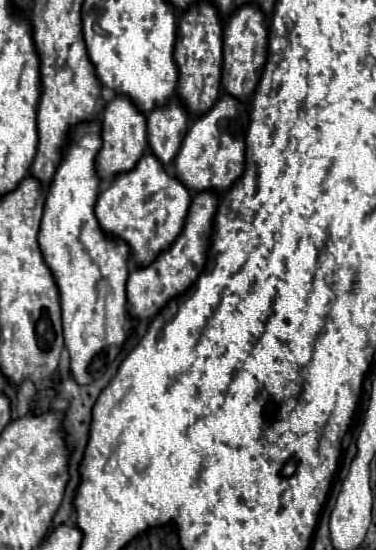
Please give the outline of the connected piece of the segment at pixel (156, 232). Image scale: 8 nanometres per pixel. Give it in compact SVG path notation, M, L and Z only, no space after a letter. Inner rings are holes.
M149 151L131 171L115 175L113 181L101 191L95 205L95 215L107 233L125 239L131 245L135 261L143 267L149 265L149 259L153 259L161 247L169 247L169 243L177 239L181 233L181 223L185 223L189 203L191 191Z

